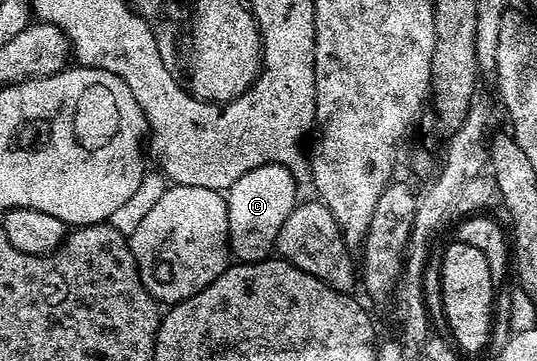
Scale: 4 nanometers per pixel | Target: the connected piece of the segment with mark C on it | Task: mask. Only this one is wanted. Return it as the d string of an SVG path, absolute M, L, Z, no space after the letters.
M262 164L253 171L246 171L242 179L234 179L232 186L226 190L228 203L228 247L231 256L237 262L249 265L269 260L273 256L278 231L282 231L282 223L286 223L286 215L297 205L296 188L298 182L295 175L281 164Z

